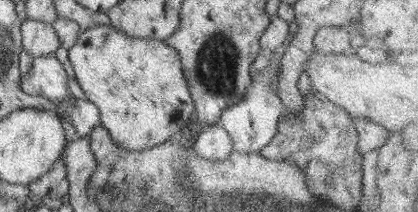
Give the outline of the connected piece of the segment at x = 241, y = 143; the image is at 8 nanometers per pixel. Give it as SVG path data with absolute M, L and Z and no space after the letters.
M267 65L263 71L259 71L247 88L241 102L237 102L223 110L220 125L230 135L233 142L233 150L239 153L259 153L265 145L271 143L277 133L280 117L285 113L285 105L279 99L278 91L273 91L271 78L275 76L273 67Z

